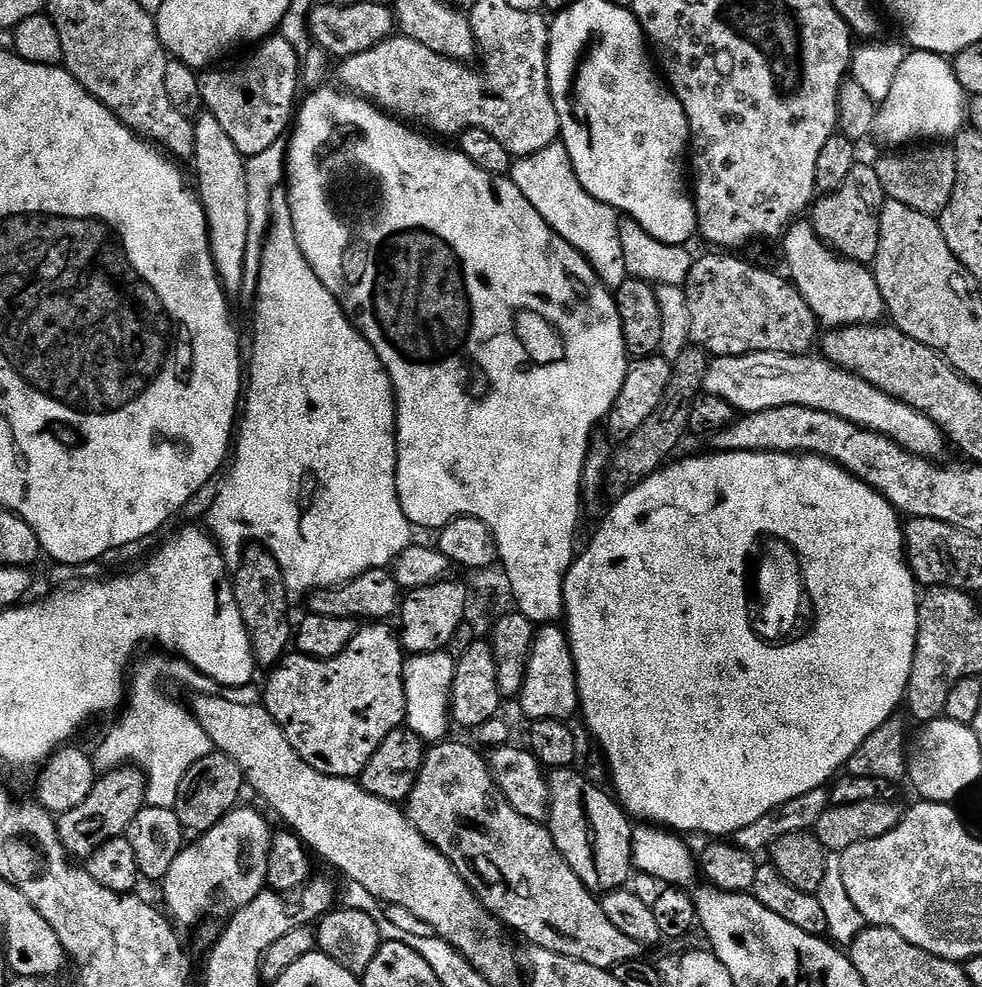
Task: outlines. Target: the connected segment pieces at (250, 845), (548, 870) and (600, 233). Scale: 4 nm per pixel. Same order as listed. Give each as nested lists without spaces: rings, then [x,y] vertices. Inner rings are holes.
[[[244,807],[233,808],[210,831],[193,839],[196,841],[193,844],[191,841],[181,850],[178,858],[174,858],[174,866],[170,866],[164,875],[163,907],[181,929],[194,927],[203,918],[204,912],[215,906],[219,892],[224,892],[225,898],[232,903],[231,907],[238,909],[265,891],[274,832],[268,829],[262,813]]]
[[[452,739],[433,743],[425,751],[418,782],[414,782],[414,790],[406,801],[408,820],[422,838],[450,861],[466,886],[480,899],[481,906],[505,929],[513,928],[518,935],[525,936],[532,948],[550,950],[559,956],[586,962],[586,966],[609,970],[622,962],[641,959],[642,946],[611,925],[600,900],[585,886],[582,878],[570,870],[566,858],[562,858],[558,846],[554,846],[554,838],[547,827],[530,818],[522,818],[522,814],[506,802],[494,782],[485,753]]]
[[[557,140],[533,155],[519,157],[510,169],[510,178],[543,220],[586,257],[609,291],[615,292],[624,280],[629,279],[623,261],[620,214],[615,208],[598,202],[581,186],[563,141]]]

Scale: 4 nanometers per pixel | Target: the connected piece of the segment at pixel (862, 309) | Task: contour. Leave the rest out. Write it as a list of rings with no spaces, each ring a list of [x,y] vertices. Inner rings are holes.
[[[797,222],[784,233],[784,264],[788,267],[787,279],[806,298],[806,306],[825,329],[876,326],[885,319],[886,309],[882,290],[878,290],[876,273],[871,267],[855,264],[837,256],[816,236],[811,223]]]

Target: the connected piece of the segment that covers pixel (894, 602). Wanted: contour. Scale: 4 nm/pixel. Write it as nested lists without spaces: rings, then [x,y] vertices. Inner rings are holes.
[[[712,452],[707,455],[692,456],[689,460],[678,461],[677,459],[675,462],[665,464],[654,475],[643,480],[638,486],[634,486],[624,497],[611,505],[613,508],[609,510],[608,517],[601,522],[600,529],[593,534],[588,549],[584,553],[581,551],[573,559],[571,570],[564,575],[563,619],[568,620],[568,624],[566,623],[568,645],[572,648],[572,657],[576,667],[576,689],[580,699],[579,715],[584,716],[584,724],[588,727],[589,734],[596,739],[597,746],[604,751],[604,756],[608,759],[608,768],[612,771],[612,784],[616,787],[614,795],[619,800],[620,807],[628,813],[629,817],[637,821],[647,822],[649,825],[659,826],[677,834],[701,832],[704,836],[712,836],[708,838],[728,838],[742,830],[743,827],[757,822],[758,818],[769,814],[775,808],[781,808],[786,802],[799,798],[802,794],[810,794],[810,790],[815,788],[825,787],[847,765],[854,750],[858,750],[858,746],[862,746],[862,742],[866,742],[866,738],[870,738],[870,734],[874,734],[874,730],[878,730],[882,722],[891,720],[897,715],[896,707],[899,704],[901,707],[906,700],[910,670],[916,653],[920,596],[917,580],[912,576],[905,556],[905,525],[902,523],[901,513],[897,512],[896,507],[886,498],[882,498],[882,494],[878,494],[866,482],[849,474],[842,466],[838,466],[832,460],[827,460],[824,456],[809,456],[799,452]],[[759,532],[776,532],[776,536],[785,536],[787,540],[792,540],[792,544],[796,544],[796,557],[799,558],[800,570],[804,573],[805,589],[810,594],[810,598],[816,599],[816,605],[820,607],[820,624],[816,624],[816,632],[812,632],[812,636],[808,636],[804,644],[796,644],[796,648],[784,648],[784,652],[768,652],[764,644],[756,644],[752,632],[748,632],[748,620],[744,620],[744,556],[748,556],[748,548],[752,548],[752,540],[756,540]]]

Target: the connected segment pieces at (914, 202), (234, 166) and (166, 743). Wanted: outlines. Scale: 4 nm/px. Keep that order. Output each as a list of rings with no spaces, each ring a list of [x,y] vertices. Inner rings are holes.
[[[932,142],[927,146],[892,150],[889,156],[875,161],[878,182],[882,182],[885,197],[902,202],[902,206],[910,206],[910,210],[918,210],[918,214],[939,218],[950,202],[950,194],[954,194],[954,182],[958,174],[955,147],[948,145],[947,148],[946,145],[944,142]]]
[[[205,110],[195,117],[194,154],[191,158],[191,163],[196,164],[194,188],[206,214],[208,241],[216,273],[220,275],[220,285],[228,294],[238,294],[242,290],[246,244],[249,241],[249,191],[245,161],[246,158],[238,146],[234,146],[214,114]]]
[[[152,654],[135,661],[128,682],[126,703],[121,711],[123,714],[102,744],[91,751],[90,760],[98,776],[112,772],[115,768],[134,765],[145,775],[145,803],[149,807],[173,809],[178,798],[178,788],[187,770],[199,759],[208,757],[214,749],[209,735],[202,730],[187,707],[182,708],[172,700],[158,698],[160,684],[168,680],[186,684],[197,695],[220,697],[239,705],[260,704],[262,694],[254,684],[246,687],[222,687],[214,678],[202,674],[180,657],[164,656]]]

